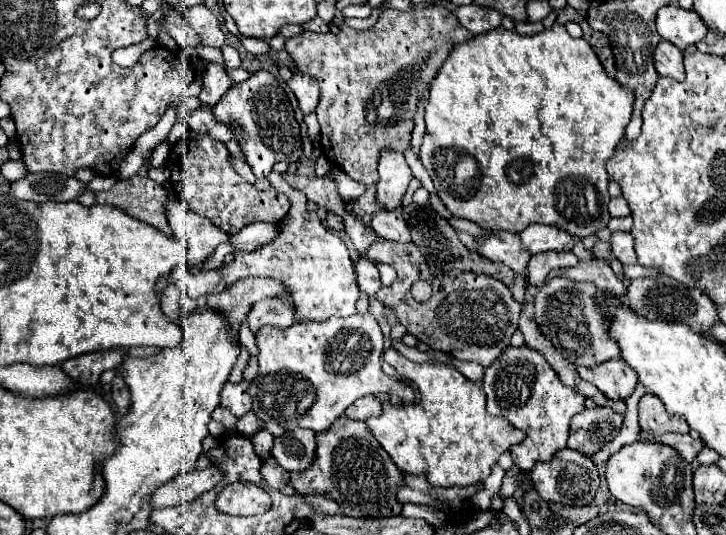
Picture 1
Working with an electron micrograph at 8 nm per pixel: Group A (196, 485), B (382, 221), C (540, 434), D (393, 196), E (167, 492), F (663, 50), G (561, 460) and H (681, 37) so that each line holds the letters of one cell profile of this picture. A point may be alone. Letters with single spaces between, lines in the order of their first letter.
A E
B
C
D
F
G
H

